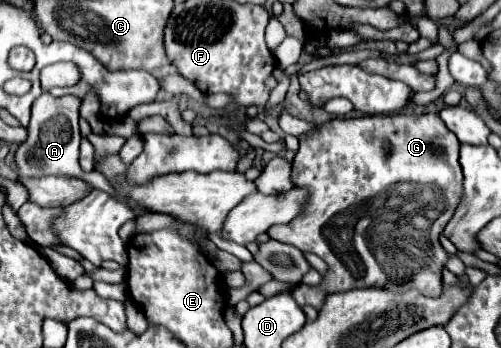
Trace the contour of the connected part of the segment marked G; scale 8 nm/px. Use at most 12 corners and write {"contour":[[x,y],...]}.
{"contour":[[439,115],[301,135],[309,205],[269,237],[329,273],[291,290],[443,291],[463,199]]}

